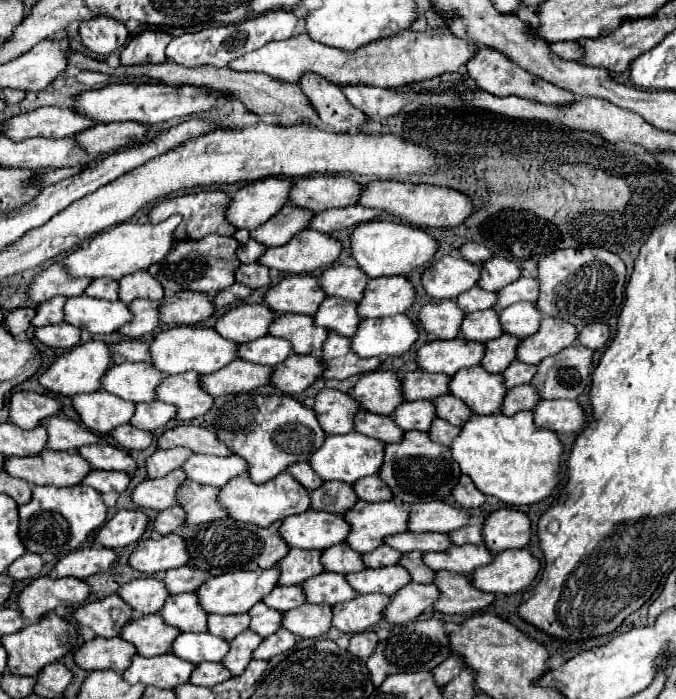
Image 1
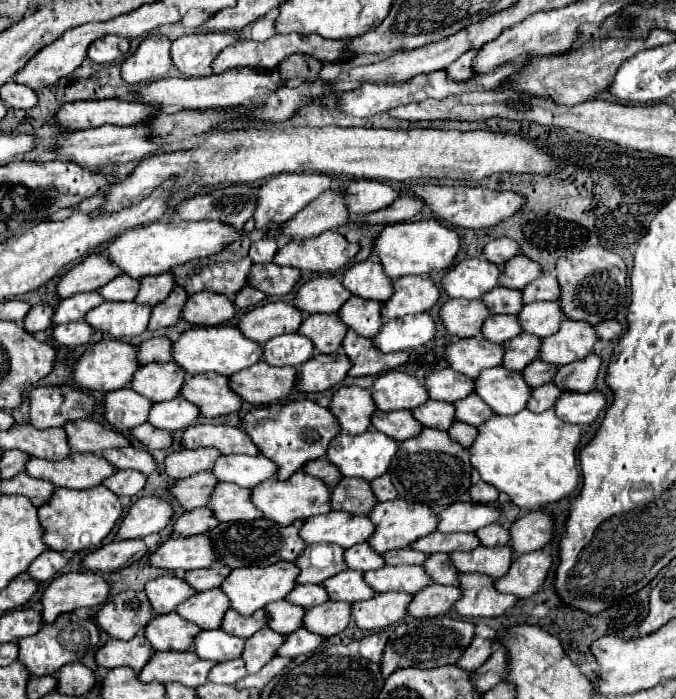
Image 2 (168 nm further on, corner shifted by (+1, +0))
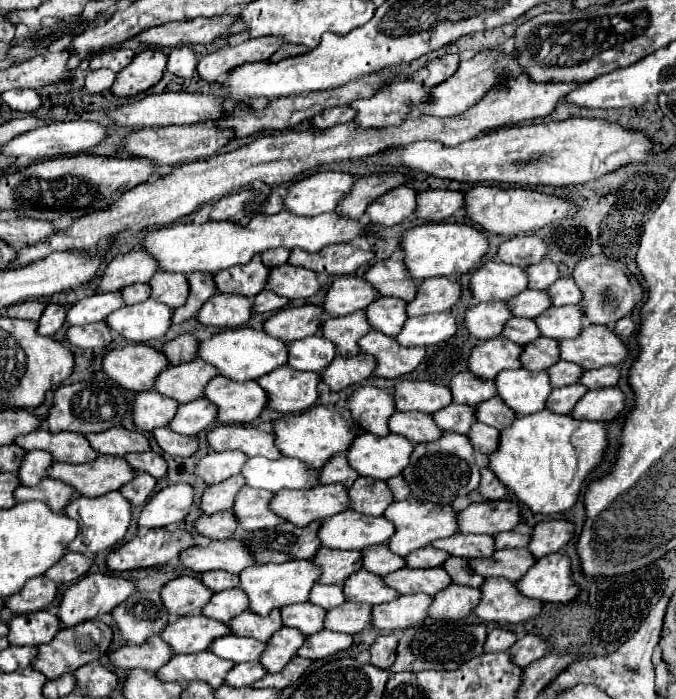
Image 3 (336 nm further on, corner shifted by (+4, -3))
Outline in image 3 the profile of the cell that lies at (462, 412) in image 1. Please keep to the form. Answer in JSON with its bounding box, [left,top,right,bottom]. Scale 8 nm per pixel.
[474,397,516,431]

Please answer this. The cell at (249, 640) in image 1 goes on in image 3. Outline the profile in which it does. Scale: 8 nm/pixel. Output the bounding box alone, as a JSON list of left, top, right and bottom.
[258,627,304,673]

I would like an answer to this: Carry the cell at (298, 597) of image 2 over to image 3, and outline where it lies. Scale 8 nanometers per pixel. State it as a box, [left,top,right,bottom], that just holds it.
[310,585,344,609]

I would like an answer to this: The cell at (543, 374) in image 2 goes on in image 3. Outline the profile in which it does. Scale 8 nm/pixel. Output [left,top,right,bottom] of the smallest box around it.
[546,361,582,387]

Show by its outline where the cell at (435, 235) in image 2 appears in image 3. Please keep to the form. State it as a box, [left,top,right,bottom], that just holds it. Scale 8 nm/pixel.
[400,223,488,279]

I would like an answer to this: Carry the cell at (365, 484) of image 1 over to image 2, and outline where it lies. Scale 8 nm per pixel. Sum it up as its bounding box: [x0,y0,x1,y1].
[371,474,397,502]

